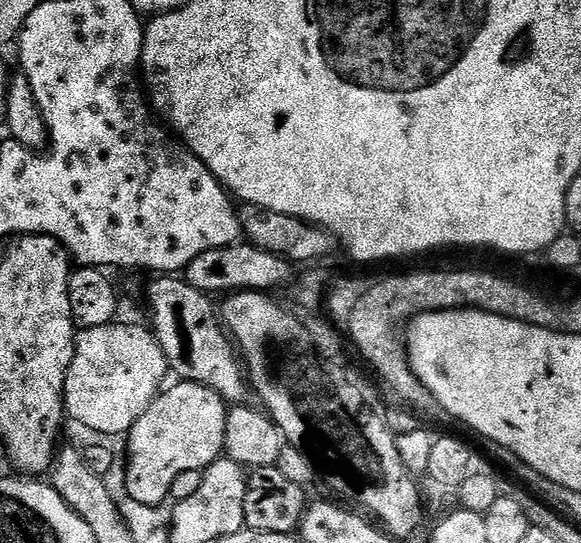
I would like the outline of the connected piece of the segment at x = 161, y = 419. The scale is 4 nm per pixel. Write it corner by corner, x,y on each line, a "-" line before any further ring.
176,382
176,385
165,387
156,401
134,422
132,431
127,433
128,469
124,472
124,484
128,487
128,496
136,504
160,504
172,495
174,478
186,474
186,470
203,472
215,460
225,455
226,418
229,405
214,390
201,384

